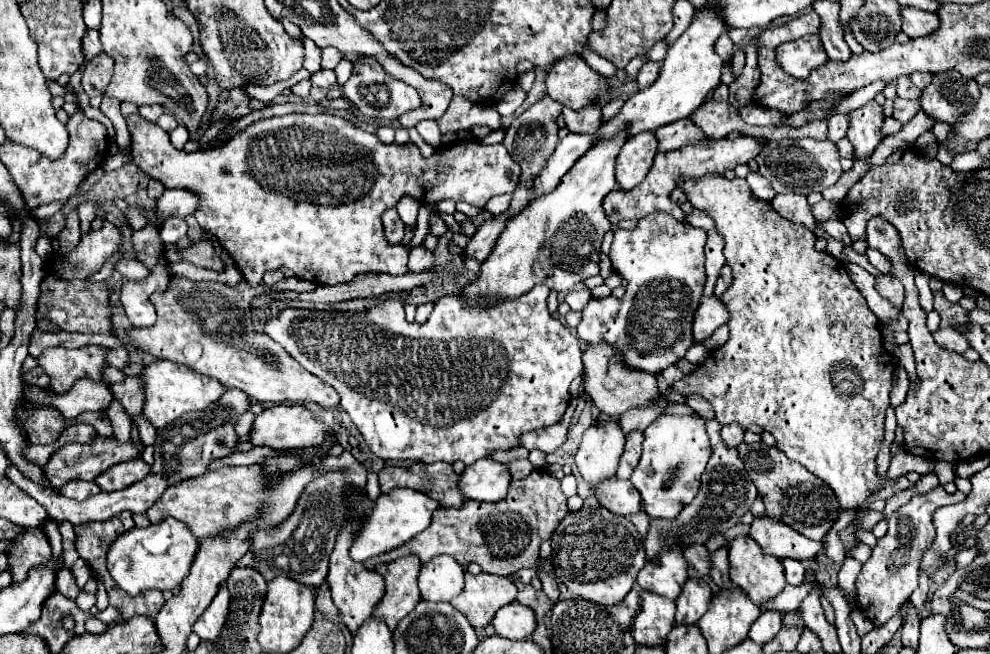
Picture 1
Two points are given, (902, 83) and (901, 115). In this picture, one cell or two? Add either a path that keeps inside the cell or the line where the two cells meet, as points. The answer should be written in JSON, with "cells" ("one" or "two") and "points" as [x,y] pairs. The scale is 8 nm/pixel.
{"cells":"two","points":[[897,97],[901,97],[904,99],[913,99],[920,97]]}

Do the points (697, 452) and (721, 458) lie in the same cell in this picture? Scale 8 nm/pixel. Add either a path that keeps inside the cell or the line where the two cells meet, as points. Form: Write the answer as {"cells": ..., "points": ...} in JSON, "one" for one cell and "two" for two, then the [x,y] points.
{"cells":"two","points":[[685,506],[689,505],[698,494],[701,476],[703,476],[712,454],[708,432],[705,428],[705,420]]}

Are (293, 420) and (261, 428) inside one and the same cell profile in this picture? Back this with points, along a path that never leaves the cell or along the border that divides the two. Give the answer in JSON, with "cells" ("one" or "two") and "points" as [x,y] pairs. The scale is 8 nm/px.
{"cells":"one","points":[[277,417]]}

